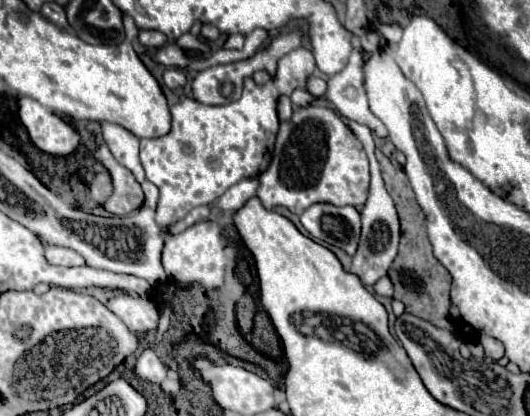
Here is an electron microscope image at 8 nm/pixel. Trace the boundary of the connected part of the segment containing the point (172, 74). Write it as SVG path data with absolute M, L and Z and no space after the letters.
M167 68L167 70L163 72L163 82L165 82L165 86L171 88L171 90L181 88L181 86L185 84L185 74L183 74L181 70L177 70L177 68Z

